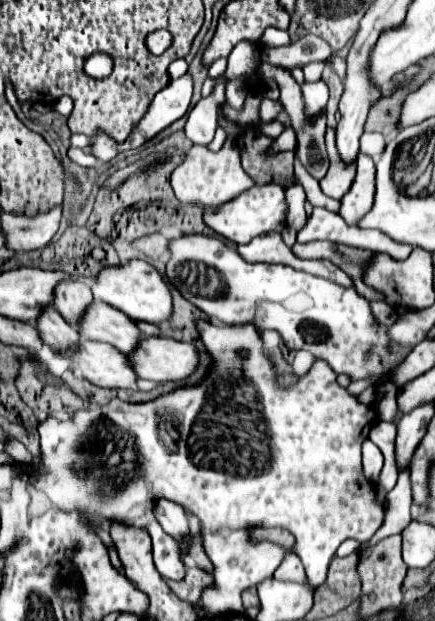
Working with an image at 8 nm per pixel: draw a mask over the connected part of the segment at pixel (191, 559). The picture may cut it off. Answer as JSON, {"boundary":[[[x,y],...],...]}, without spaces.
{"boundary":[[[195,536],[193,546],[189,546],[189,554],[185,557],[184,565],[186,567],[197,567],[212,574],[213,565],[209,562],[207,556],[201,556],[201,550],[203,550],[201,548],[201,538]]]}

